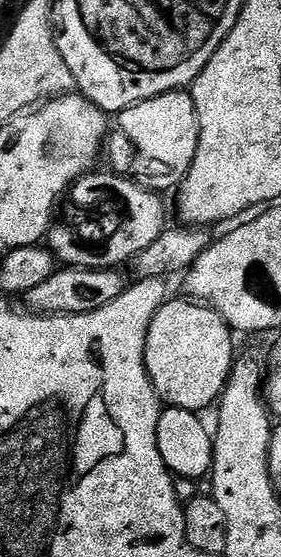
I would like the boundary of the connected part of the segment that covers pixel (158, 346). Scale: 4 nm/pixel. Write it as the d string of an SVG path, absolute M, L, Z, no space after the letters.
M180 296L176 300L168 300L153 316L149 324L149 336L145 348L145 364L151 377L153 388L159 394L160 403L177 409L187 409L203 412L206 406L214 407L219 401L220 394L227 386L227 378L231 374L231 364L237 357L233 331L216 310L206 304L188 300Z

